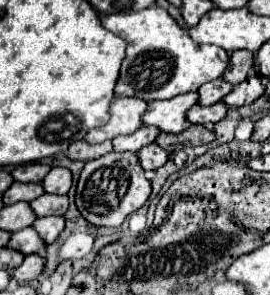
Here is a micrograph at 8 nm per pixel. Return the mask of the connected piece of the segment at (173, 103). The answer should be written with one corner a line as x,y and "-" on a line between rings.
183,93
169,101
151,101
141,117
143,125
153,125
163,133
181,133
189,123
185,123
185,113
197,103
197,93

